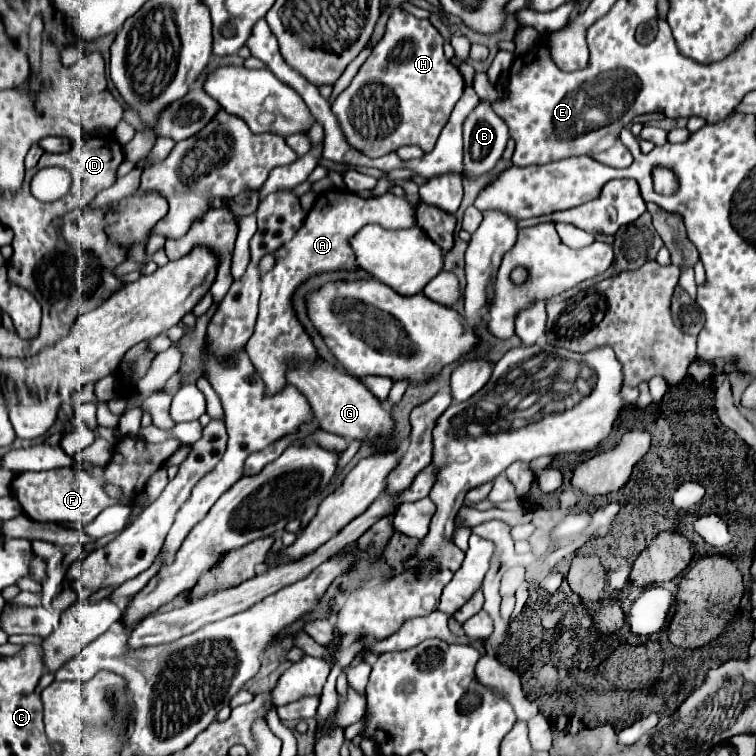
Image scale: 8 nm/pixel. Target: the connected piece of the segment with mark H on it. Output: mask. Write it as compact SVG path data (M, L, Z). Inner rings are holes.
M402 7L392 9L382 39L374 45L370 57L360 67L352 83L332 103L332 111L336 111L340 127L344 127L344 135L352 147L356 147L368 157L380 157L392 153L402 145L418 145L426 153L432 151L440 131L444 129L456 101L462 97L464 91L462 75L458 67L448 63L442 45L444 45L442 35L428 19L416 19Z

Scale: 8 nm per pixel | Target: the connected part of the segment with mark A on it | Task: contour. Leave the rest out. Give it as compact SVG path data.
M330 187L316 197L310 213L306 215L302 227L296 231L292 241L284 243L274 253L276 263L272 271L268 271L260 281L262 295L258 323L254 335L246 343L246 353L252 365L256 367L260 379L264 381L264 395L276 395L288 385L288 367L296 367L306 361L320 361L320 355L310 335L298 321L296 311L292 307L294 293L302 283L316 275L330 271L358 271L360 265L352 251L352 239L366 225L380 225L384 229L408 229L416 225L416 217L412 205L406 199L396 197L392 193L362 199L354 193L346 193L346 189Z

